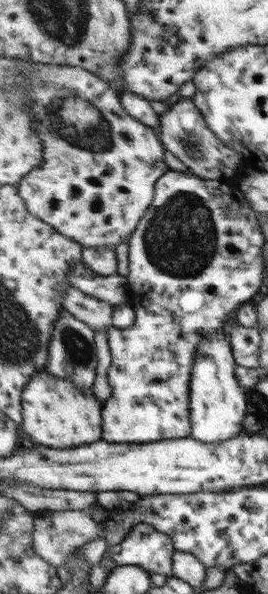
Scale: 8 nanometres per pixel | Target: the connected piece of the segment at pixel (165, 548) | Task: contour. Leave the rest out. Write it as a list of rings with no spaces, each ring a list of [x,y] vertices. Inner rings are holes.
[[[137,523],[130,530],[129,534],[123,539],[119,544],[112,546],[109,551],[111,551],[112,559],[114,560],[114,568],[111,568],[111,572],[117,567],[122,567],[125,565],[137,565],[144,568],[147,572],[155,572],[155,574],[163,574],[163,576],[173,577],[174,576],[174,554],[176,549],[174,548],[174,541],[171,537],[167,536],[166,533],[158,532],[158,530],[151,526],[150,524]]]

